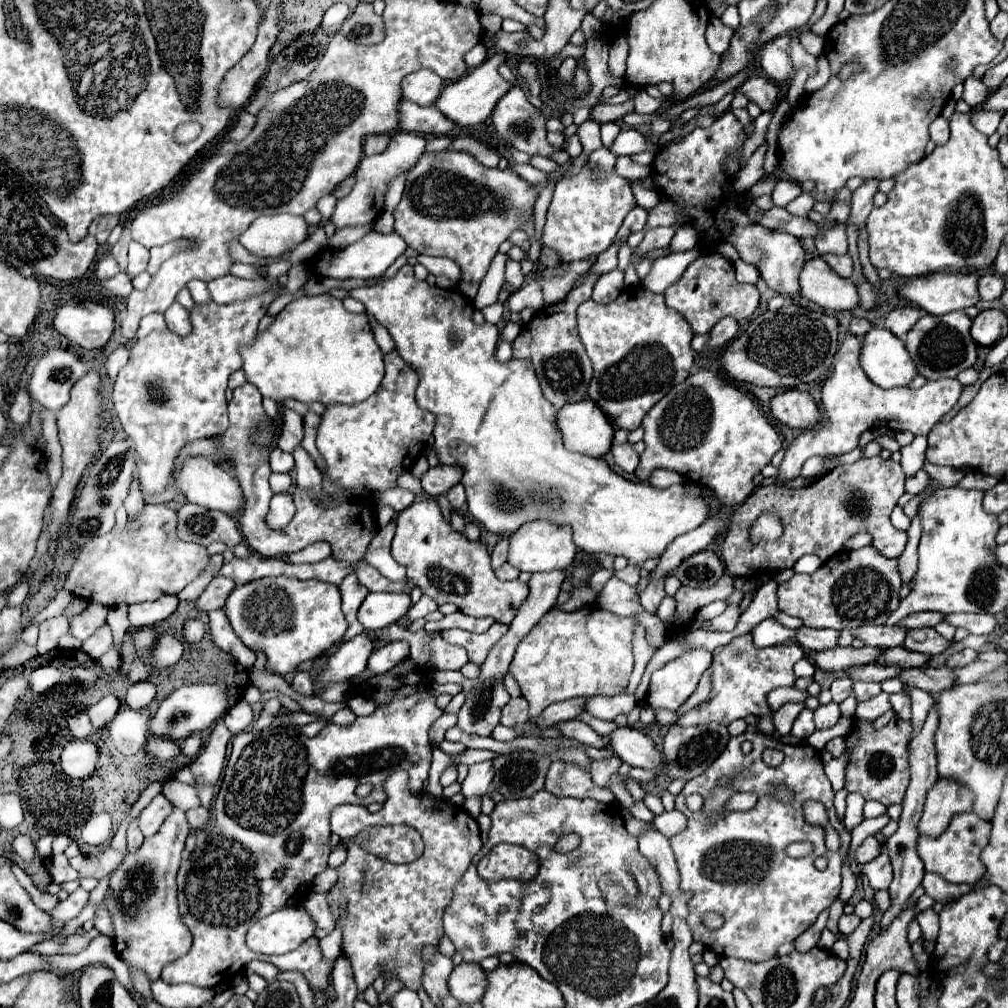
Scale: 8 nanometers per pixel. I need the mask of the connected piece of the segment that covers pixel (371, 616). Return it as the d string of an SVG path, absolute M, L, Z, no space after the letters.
M369 593L359 609L359 621L367 631L383 629L391 623L397 623L399 617L411 607L409 595L403 593Z

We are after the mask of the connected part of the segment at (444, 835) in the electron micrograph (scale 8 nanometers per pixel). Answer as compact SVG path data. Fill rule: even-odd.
M391 773L387 781L383 783L385 793L389 799L383 803L383 809L377 813L369 813L367 807L363 805L337 805L331 813L331 831L339 835L341 839L351 839L355 837L361 829L369 825L411 825L415 827L423 839L425 839L425 853L413 863L407 865L393 865L387 861L381 861L375 855L369 855L363 851L359 845L349 843L347 845L347 859L345 863L337 869L339 877L337 883L327 891L327 897L331 897L331 911L335 913L335 923L343 933L343 951L349 955L357 989L363 993L377 977L383 977L389 981L391 977L401 981L403 987L419 991L421 981L423 981L423 957L421 951L427 945L433 945L435 949L439 947L439 941L443 937L443 911L451 903L453 889L459 883L459 877L467 871L471 865L471 859L479 853L481 849L481 831L479 823L461 807L461 805L451 805L447 799L433 797L425 791L411 793L407 789L407 773ZM341 901L347 901L345 907L341 909Z

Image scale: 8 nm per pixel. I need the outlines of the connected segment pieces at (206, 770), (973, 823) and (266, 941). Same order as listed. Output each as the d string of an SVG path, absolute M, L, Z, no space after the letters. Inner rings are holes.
M217 721L217 727L213 727L213 733L209 737L207 747L203 753L189 765L191 773L195 775L193 787L199 785L215 785L221 777L223 763L225 763L225 751L227 743L231 739L231 731L223 725L223 721Z
M959 813L951 819L949 827L939 837L921 835L919 843L917 843L917 851L919 851L919 857L925 863L925 871L937 873L949 883L969 883L969 885L973 885L985 873L985 867L979 859L979 853L987 845L989 833L991 833L991 823L989 821L981 819L975 813Z
M285 907L257 921L247 933L247 943L249 943L249 949L257 953L284 954L288 950L294 950L296 944L300 944L303 939L309 939L313 931L315 931L315 923L311 921L311 917L303 907Z

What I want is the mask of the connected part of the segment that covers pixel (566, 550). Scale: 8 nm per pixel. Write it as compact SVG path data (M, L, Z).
M531 521L521 525L517 533L509 535L509 555L507 563L517 567L519 571L555 571L555 569L569 569L575 561L577 547L571 539L571 529L567 525L555 525L549 521Z

